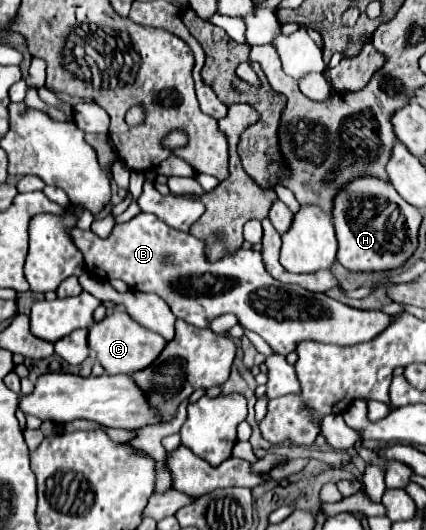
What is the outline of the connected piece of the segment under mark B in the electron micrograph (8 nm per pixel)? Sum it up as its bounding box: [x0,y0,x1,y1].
[70,213,392,355]

